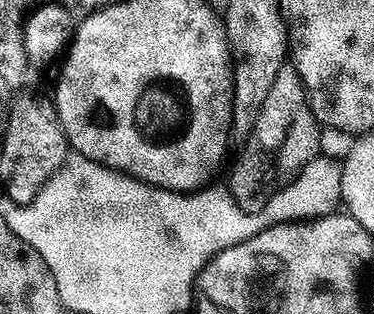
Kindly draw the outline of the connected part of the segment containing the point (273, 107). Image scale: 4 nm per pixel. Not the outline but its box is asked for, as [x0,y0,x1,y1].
[228,63,323,213]

